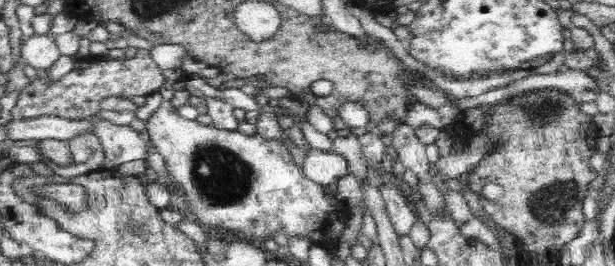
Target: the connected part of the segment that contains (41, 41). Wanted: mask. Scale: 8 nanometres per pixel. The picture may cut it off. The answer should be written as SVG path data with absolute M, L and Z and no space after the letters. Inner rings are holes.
M34 34L20 40L21 56L36 70L49 69L62 55L52 34Z

